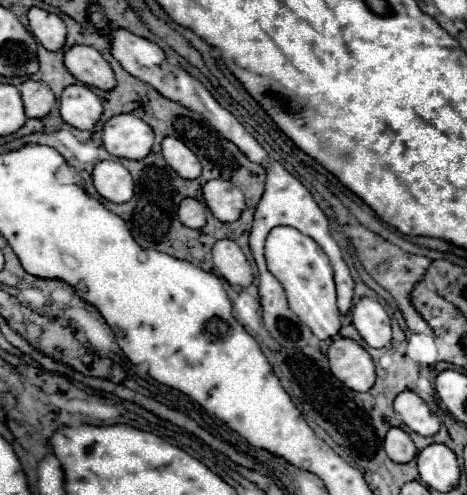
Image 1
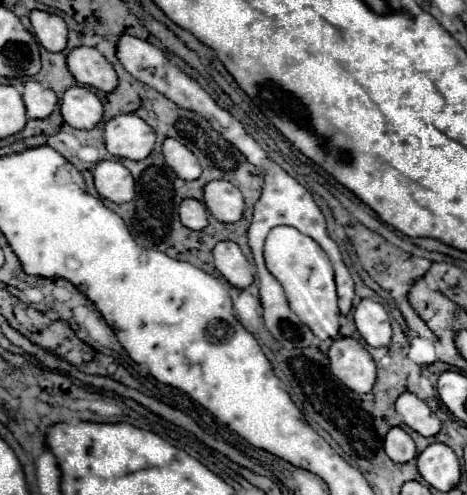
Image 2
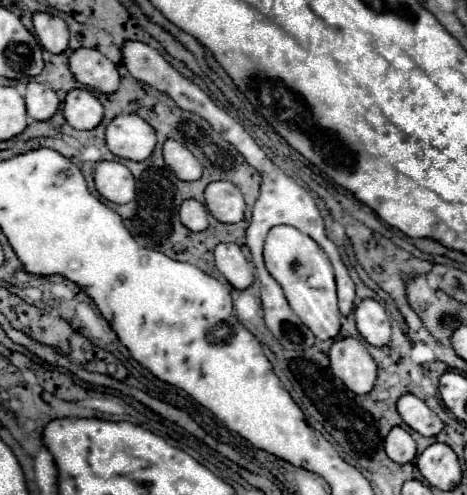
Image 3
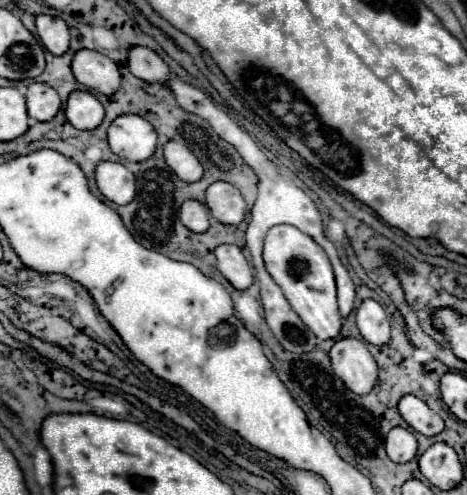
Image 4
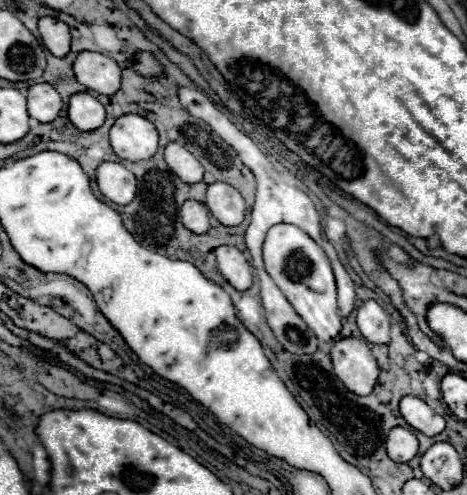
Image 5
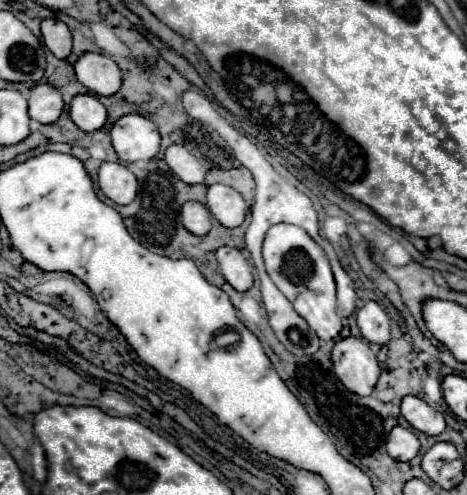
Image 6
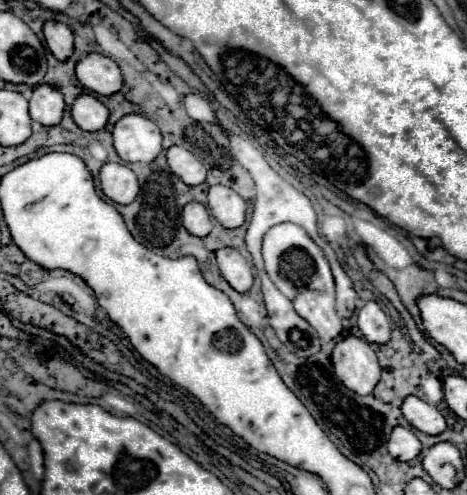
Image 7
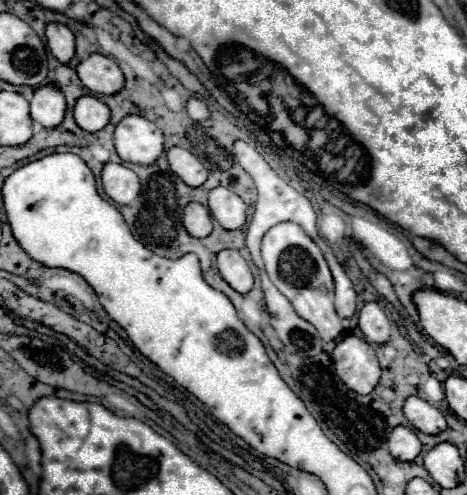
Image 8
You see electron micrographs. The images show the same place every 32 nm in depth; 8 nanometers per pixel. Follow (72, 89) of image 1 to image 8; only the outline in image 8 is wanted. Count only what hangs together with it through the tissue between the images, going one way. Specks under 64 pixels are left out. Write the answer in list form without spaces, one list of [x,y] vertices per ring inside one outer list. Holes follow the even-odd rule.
[[[80,96],[74,106],[74,120],[86,132],[102,130],[110,120],[110,108],[94,96]]]

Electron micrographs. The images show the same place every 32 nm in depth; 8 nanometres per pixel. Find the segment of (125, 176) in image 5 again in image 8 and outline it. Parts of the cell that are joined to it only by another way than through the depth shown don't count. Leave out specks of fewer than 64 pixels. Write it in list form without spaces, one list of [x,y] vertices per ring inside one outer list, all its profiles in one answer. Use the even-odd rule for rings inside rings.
[[[108,162],[102,170],[102,188],[116,204],[130,204],[140,192],[140,182],[128,166]]]

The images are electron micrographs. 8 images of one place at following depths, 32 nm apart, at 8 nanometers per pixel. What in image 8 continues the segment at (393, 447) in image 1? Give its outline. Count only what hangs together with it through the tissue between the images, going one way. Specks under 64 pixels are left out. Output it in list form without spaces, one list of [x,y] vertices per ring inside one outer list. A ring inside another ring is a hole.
[[[396,426],[388,438],[388,448],[394,458],[398,458],[402,462],[410,462],[420,454],[422,446],[412,428]]]

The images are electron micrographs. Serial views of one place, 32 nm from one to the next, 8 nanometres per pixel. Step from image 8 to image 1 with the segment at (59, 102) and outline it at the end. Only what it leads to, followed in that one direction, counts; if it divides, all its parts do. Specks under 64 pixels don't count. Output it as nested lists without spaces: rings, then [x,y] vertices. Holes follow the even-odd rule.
[[[26,80],[20,86],[20,94],[22,94],[22,102],[28,118],[44,118],[56,104],[52,90],[44,82]]]

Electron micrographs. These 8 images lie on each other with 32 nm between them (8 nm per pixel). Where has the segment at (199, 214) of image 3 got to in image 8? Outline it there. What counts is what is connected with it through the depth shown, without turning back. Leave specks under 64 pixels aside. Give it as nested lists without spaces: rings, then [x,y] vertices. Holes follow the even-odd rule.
[[[192,202],[184,208],[182,222],[184,222],[184,228],[188,230],[190,236],[204,238],[212,232],[212,216],[210,216],[208,208],[198,202]]]

